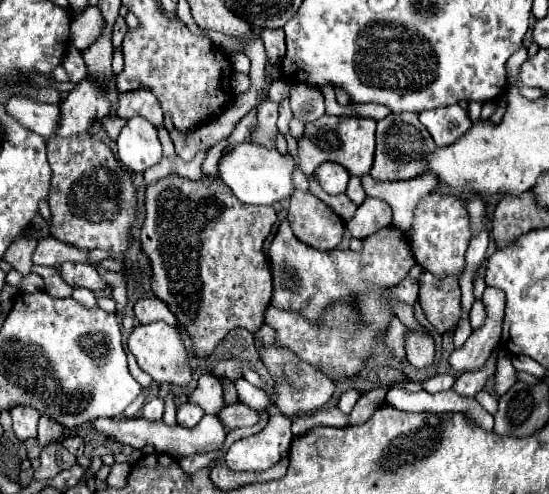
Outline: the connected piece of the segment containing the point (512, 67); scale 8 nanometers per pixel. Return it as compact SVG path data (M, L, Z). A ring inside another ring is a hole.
M527 47L517 49L517 51L509 57L509 61L507 61L507 77L509 77L509 85L515 83L517 71L519 71L519 67L521 67L521 63L523 63L525 59L527 59Z

